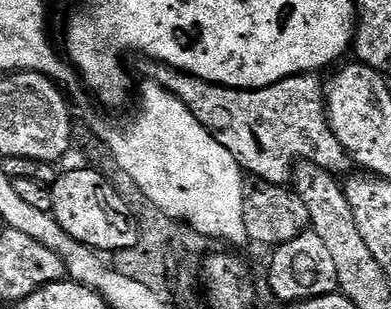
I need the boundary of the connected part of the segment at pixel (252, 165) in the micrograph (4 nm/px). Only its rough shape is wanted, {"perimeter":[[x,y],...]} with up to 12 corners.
{"perimeter":[[149,63],[264,184],[298,161],[350,172],[326,86],[300,73],[229,89]]}

